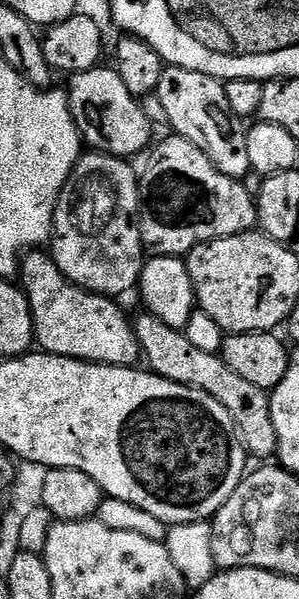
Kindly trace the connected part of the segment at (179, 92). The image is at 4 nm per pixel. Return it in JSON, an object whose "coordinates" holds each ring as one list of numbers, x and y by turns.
{"coordinates":[[167,66,156,91,156,99,162,105,166,118,175,135,187,138,224,176,244,180,252,173,248,160,247,127,243,119,232,112,228,104,226,87,221,81,204,72,192,72,188,68]]}

